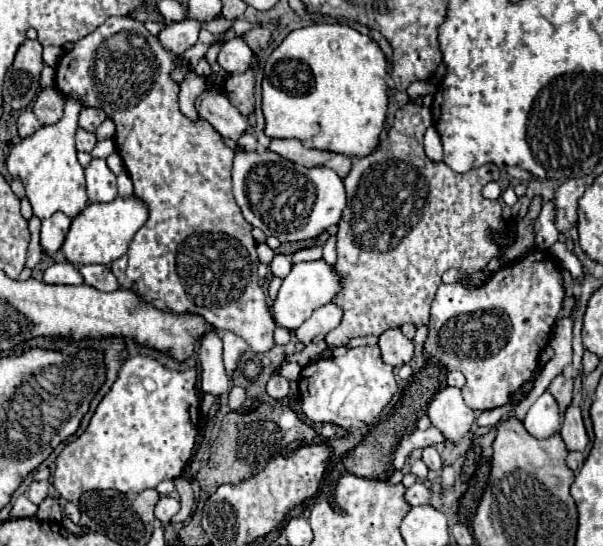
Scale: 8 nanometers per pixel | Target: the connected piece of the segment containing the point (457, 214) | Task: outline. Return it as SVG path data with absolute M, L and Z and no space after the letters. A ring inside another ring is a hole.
M407 103L403 105L397 113L395 113L395 123L393 127L387 131L387 137L379 143L377 151L367 155L367 157L361 157L359 161L353 163L353 169L349 171L349 175L343 179L345 183L345 189L347 189L347 207L341 215L341 221L337 225L337 273L341 277L341 291L337 293L335 297L335 303L339 307L343 307L343 321L337 329L329 331L325 341L333 347L339 347L339 345L345 345L351 337L363 337L363 335L381 335L383 331L387 329L393 329L393 327L401 327L405 323L415 323L415 325L427 325L429 323L429 309L431 309L431 303L433 303L433 297L441 285L441 275L455 267L455 269L461 269L465 273L475 273L475 271L483 271L487 267L487 263L499 255L499 247L489 239L489 235L493 231L503 231L505 229L505 221L501 217L501 205L497 201L489 201L481 195L481 189L483 185L487 185L489 181L499 181L499 169L497 165L493 163L487 163L483 167L477 167L477 169L471 169L467 173L453 173L443 161L429 161L429 157L425 157L425 151L423 151L423 135L427 131L427 127L433 125L433 117L431 117L431 111L429 107L425 105L417 105L417 103Z

